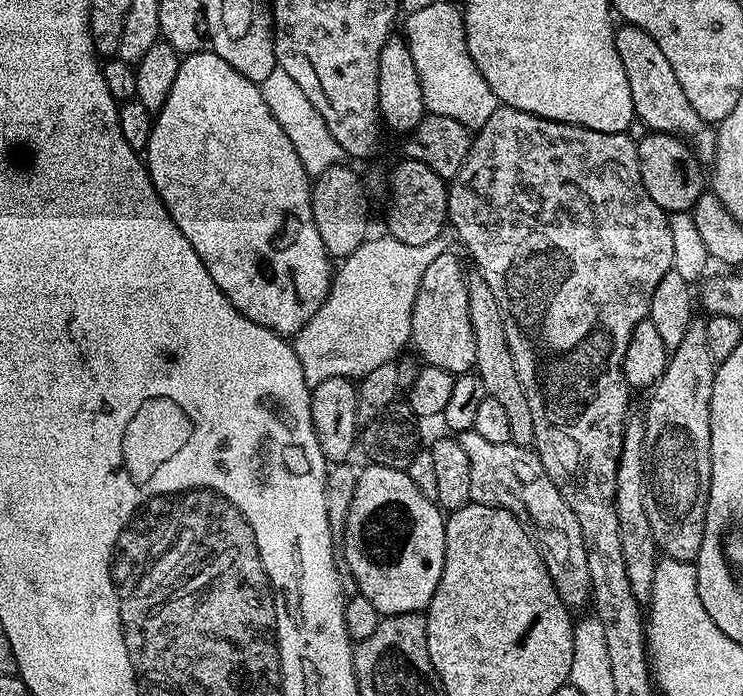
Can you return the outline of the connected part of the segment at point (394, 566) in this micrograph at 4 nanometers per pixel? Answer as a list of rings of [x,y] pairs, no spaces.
[[[369,463],[367,467],[360,472],[358,486],[354,490],[354,502],[350,502],[346,526],[342,529],[343,563],[344,560],[348,563],[348,572],[356,579],[355,591],[370,598],[370,602],[374,602],[374,606],[384,616],[423,613],[430,598],[434,598],[434,590],[442,578],[445,513],[420,493],[407,471],[374,463]]]

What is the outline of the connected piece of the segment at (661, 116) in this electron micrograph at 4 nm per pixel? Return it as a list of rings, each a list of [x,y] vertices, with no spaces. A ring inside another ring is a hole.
[[[627,22],[621,23],[615,33],[614,46],[618,50],[618,58],[622,58],[626,82],[630,82],[630,98],[634,102],[636,119],[652,132],[683,137],[701,161],[711,161],[716,155],[716,128],[703,120],[694,106],[690,106],[690,98],[686,98],[686,90],[682,90],[666,54],[662,54],[662,46],[658,46],[650,34]]]

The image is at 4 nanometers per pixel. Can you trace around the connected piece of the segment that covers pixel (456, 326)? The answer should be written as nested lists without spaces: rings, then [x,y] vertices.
[[[451,251],[439,254],[423,275],[414,300],[411,343],[420,351],[425,365],[433,364],[453,374],[473,371],[474,330],[470,326],[468,281],[460,260]]]

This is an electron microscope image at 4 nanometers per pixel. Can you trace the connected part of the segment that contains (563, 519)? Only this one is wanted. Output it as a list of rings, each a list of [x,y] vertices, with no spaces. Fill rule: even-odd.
[[[474,431],[459,433],[458,439],[462,450],[466,450],[466,458],[470,460],[472,500],[477,504],[506,508],[527,521],[533,529],[536,527],[552,543],[552,556],[557,564],[556,568],[555,564],[549,567],[548,573],[562,602],[572,610],[577,610],[584,603],[587,605],[592,594],[592,583],[582,526],[578,526],[574,510],[566,506],[566,498],[558,494],[558,486],[554,486],[550,474],[546,474],[539,455],[532,448],[519,448],[514,443],[489,442]]]

